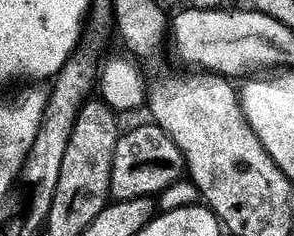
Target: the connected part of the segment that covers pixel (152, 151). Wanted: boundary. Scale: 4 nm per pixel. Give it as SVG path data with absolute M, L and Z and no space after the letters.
M154 123L128 129L119 137L110 174L110 199L116 202L161 195L178 185L186 173L186 161L179 146Z

